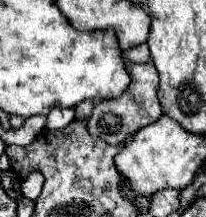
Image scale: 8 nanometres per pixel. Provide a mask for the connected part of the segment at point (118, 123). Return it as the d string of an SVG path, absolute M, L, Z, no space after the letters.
M152 62L128 64L128 72L130 72L130 78L132 78L128 90L124 90L124 94L118 96L116 100L98 102L94 106L94 112L92 112L90 120L88 120L90 134L108 142L108 144L122 144L130 134L134 134L140 128L156 122L162 116L162 106L160 106L158 96L156 96L158 72L152 66Z

